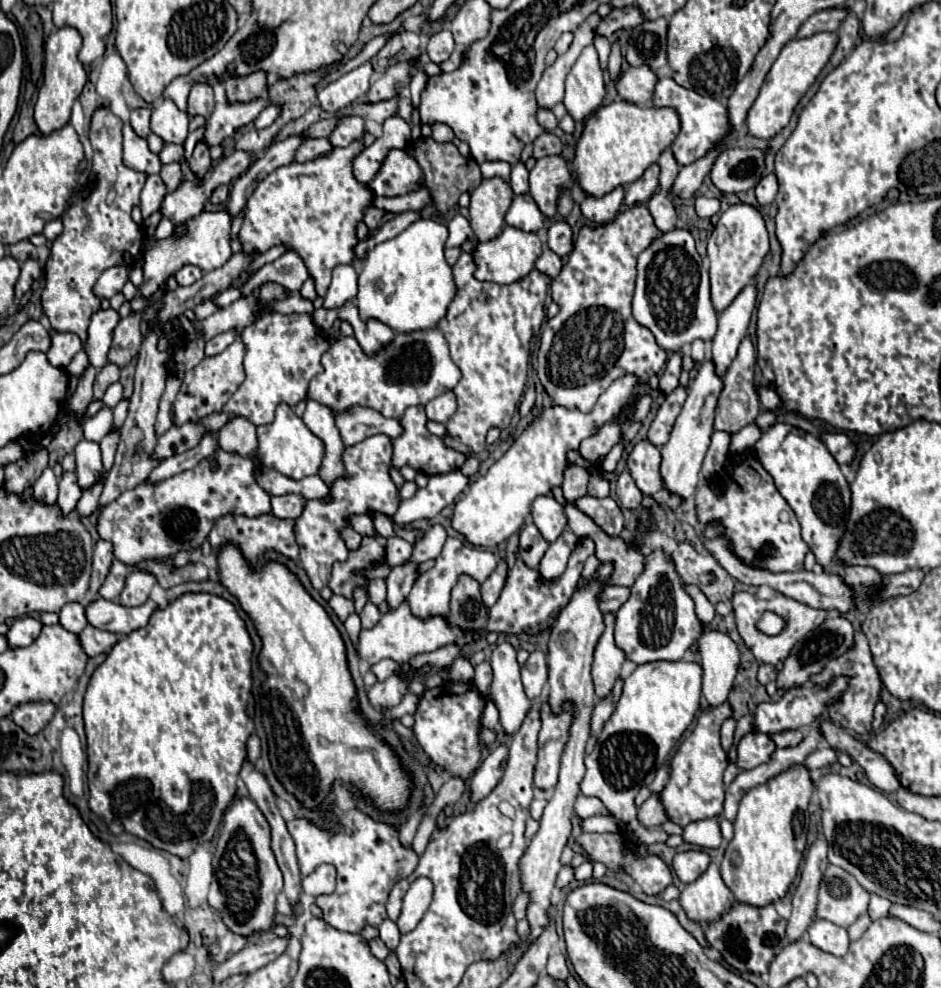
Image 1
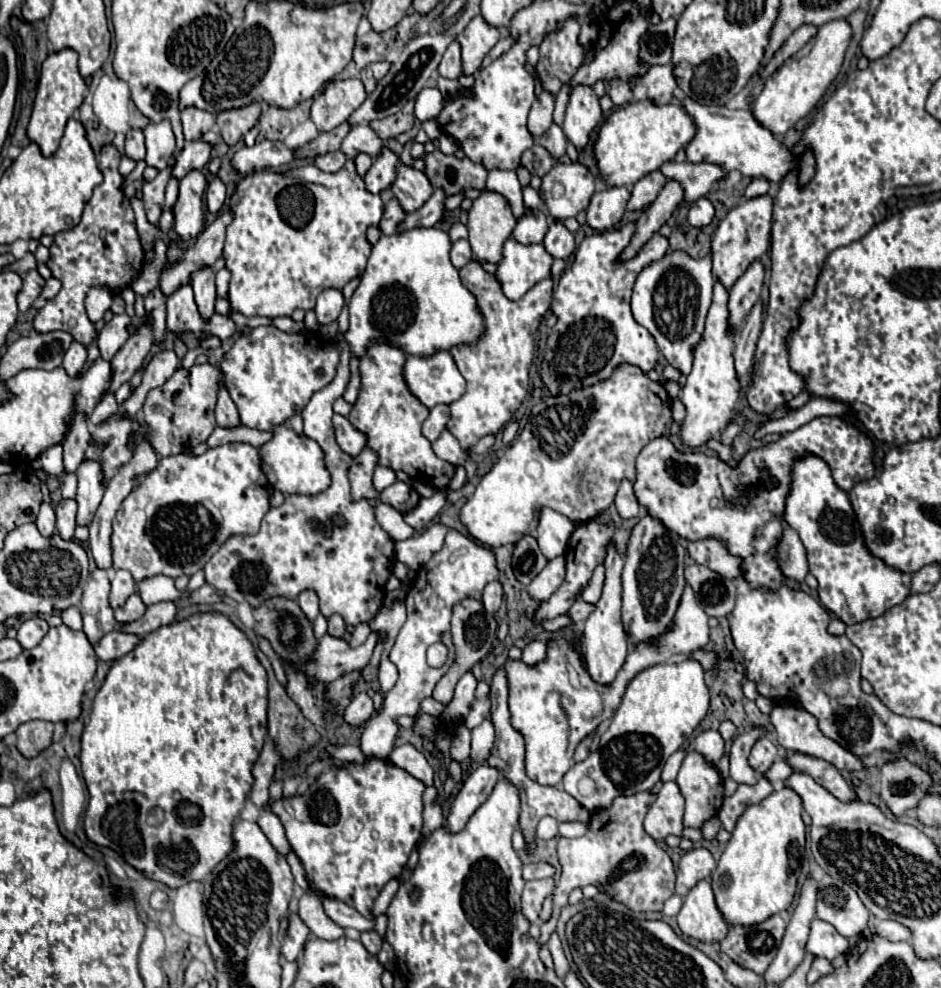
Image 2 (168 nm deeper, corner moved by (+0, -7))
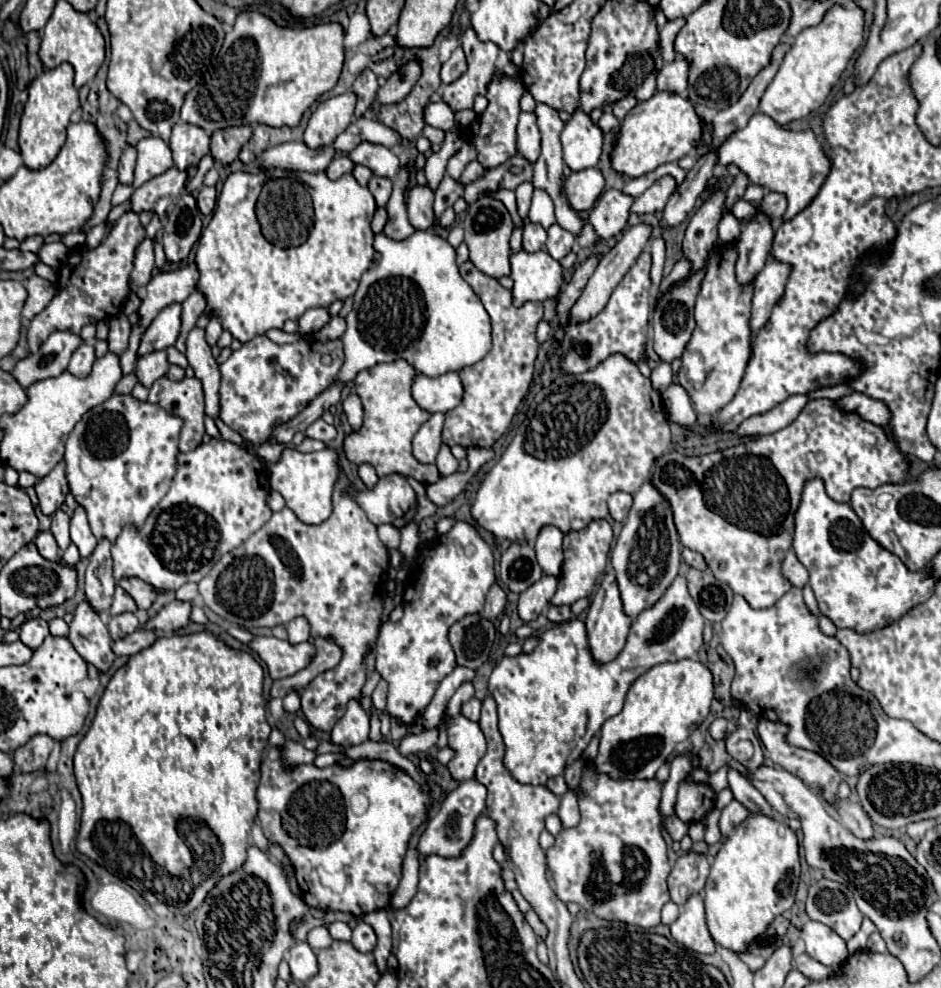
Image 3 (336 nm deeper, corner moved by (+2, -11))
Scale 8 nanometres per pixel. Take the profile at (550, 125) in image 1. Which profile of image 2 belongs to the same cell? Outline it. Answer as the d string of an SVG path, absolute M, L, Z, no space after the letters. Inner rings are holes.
M551 125L539 139L537 139L537 143L541 145L541 147L545 147L555 159L559 157L559 155L563 155L565 153L565 145L567 145L567 137L563 135L563 131L561 131L561 127L559 125Z

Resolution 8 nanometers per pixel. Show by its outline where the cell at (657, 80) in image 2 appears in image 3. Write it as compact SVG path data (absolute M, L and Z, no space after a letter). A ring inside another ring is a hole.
M677 57L675 63L663 65L663 69L657 75L657 89L659 91L671 91L679 95L687 95L687 77L689 77L689 59Z

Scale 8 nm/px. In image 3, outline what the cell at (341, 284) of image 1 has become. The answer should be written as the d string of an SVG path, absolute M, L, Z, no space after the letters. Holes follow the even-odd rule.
M323 307L309 309L309 311L305 311L305 313L301 315L301 319L299 319L299 329L297 329L297 331L303 333L303 335L311 335L311 333L319 331L329 319L331 319L331 317L329 317L327 309L323 309Z

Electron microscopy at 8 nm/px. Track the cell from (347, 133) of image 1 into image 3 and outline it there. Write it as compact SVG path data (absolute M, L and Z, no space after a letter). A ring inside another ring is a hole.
M361 143L355 151L349 153L349 157L357 165L369 167L377 177L393 179L397 175L399 167L401 167L397 155L391 149L379 147L379 145L371 145L371 143Z

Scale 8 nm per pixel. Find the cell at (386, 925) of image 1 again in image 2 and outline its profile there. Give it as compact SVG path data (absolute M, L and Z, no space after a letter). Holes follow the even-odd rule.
M325 897L323 899L323 907L327 917L337 923L339 927L353 927L357 931L375 931L375 923L365 919L361 913L357 913L353 907L345 905L343 901L337 901L333 897Z

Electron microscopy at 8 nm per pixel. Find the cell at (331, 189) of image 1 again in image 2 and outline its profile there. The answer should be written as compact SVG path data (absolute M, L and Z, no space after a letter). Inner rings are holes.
M347 159L337 173L323 173L307 163L295 167L295 175L293 171L247 175L237 185L235 199L235 219L227 227L223 255L227 269L233 273L229 283L231 309L247 317L291 315L297 307L313 309L323 289L341 289L347 281L361 275L371 255L365 231L369 225L377 225L383 215L381 197L365 189L353 159ZM294 179L303 179L305 187L313 189L315 195L313 219L301 229L293 229L277 205L279 191L298 183ZM315 185L323 189L315 189Z

